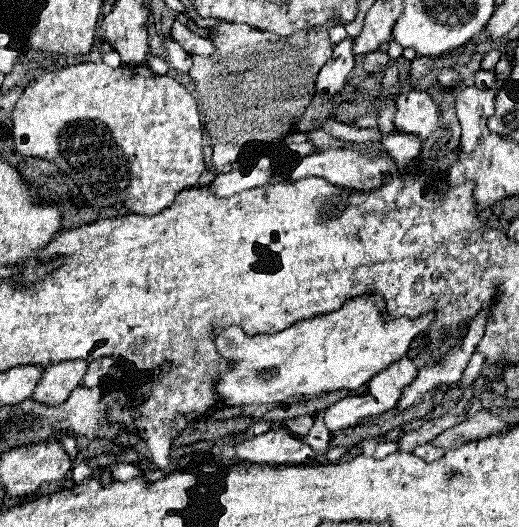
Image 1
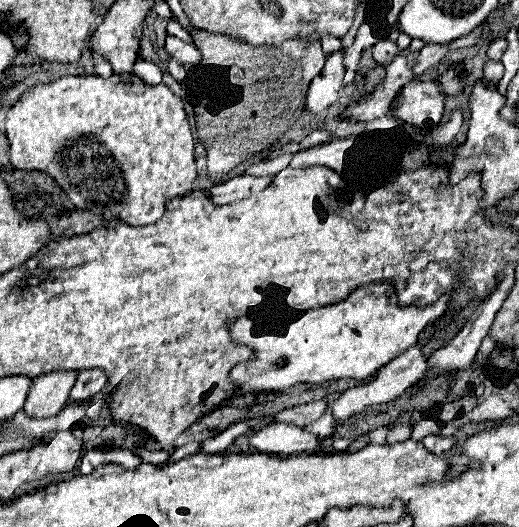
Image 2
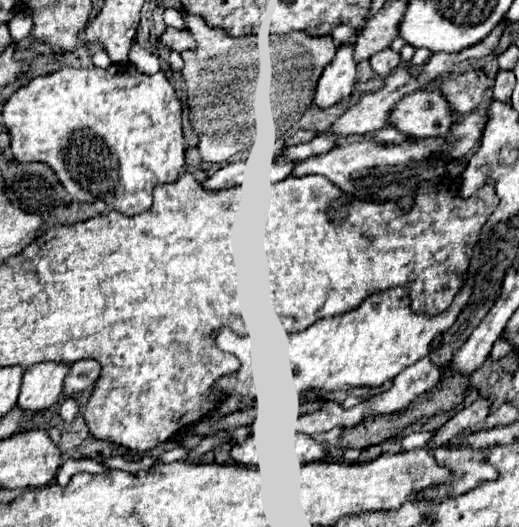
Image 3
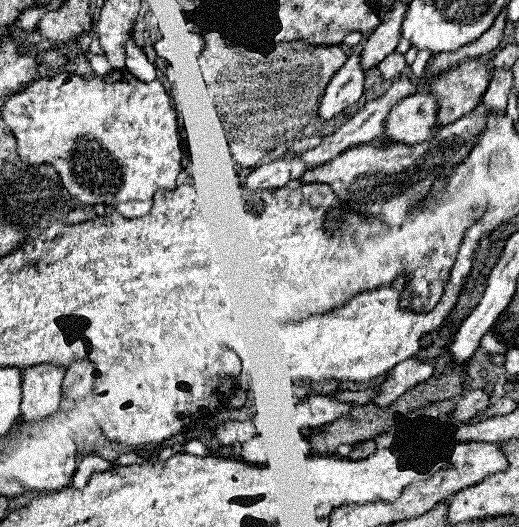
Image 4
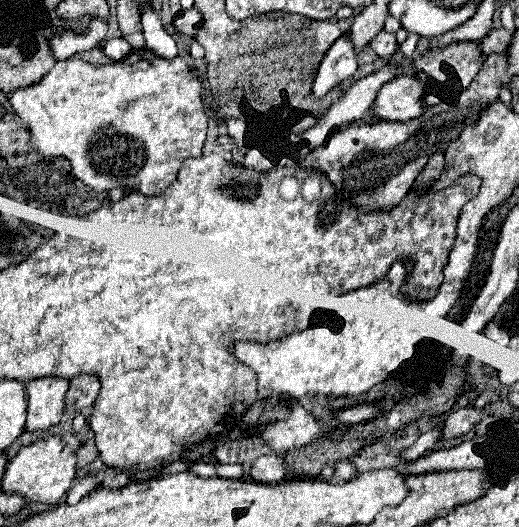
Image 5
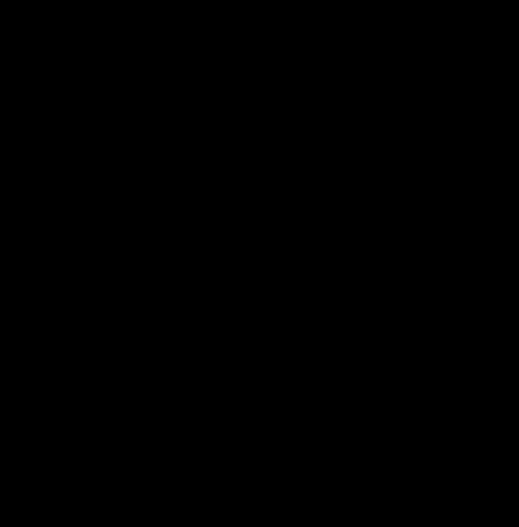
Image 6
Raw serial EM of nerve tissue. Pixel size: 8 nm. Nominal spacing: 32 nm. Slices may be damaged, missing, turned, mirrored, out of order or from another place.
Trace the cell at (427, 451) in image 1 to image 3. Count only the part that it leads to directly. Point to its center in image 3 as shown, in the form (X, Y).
(470, 469)

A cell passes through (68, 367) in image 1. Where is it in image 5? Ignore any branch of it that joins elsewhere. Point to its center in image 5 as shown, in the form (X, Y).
(46, 398)

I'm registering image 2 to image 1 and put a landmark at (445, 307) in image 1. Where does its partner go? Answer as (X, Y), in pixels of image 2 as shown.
(453, 297)

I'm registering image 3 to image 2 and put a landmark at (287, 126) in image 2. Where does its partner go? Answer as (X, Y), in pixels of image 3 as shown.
(298, 116)

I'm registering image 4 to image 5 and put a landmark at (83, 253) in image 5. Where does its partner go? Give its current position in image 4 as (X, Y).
(73, 246)

